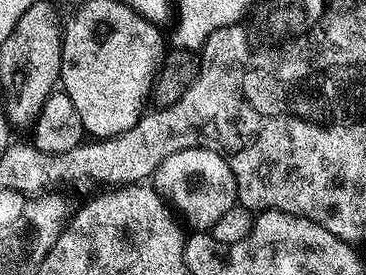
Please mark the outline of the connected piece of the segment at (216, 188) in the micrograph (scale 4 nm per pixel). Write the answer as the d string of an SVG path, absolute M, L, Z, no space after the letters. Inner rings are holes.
M206 146L185 148L173 152L173 156L165 156L157 164L153 185L174 213L195 232L210 231L223 213L237 205L237 184L229 164L216 150L208 150Z

